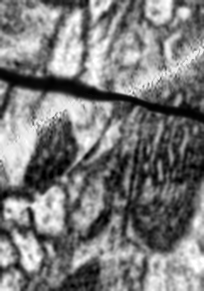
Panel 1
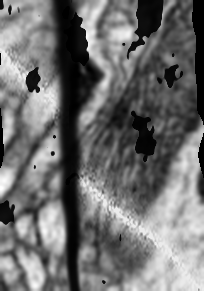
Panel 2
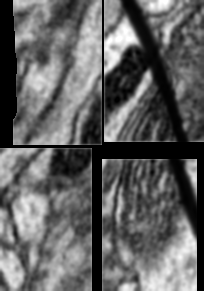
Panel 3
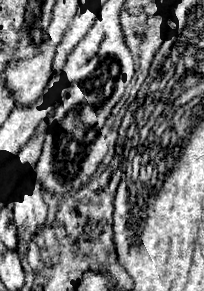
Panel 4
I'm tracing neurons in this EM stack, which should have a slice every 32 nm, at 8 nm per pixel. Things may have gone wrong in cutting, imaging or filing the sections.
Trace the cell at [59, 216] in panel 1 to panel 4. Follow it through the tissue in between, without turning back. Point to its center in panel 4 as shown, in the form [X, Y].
[30, 212]

